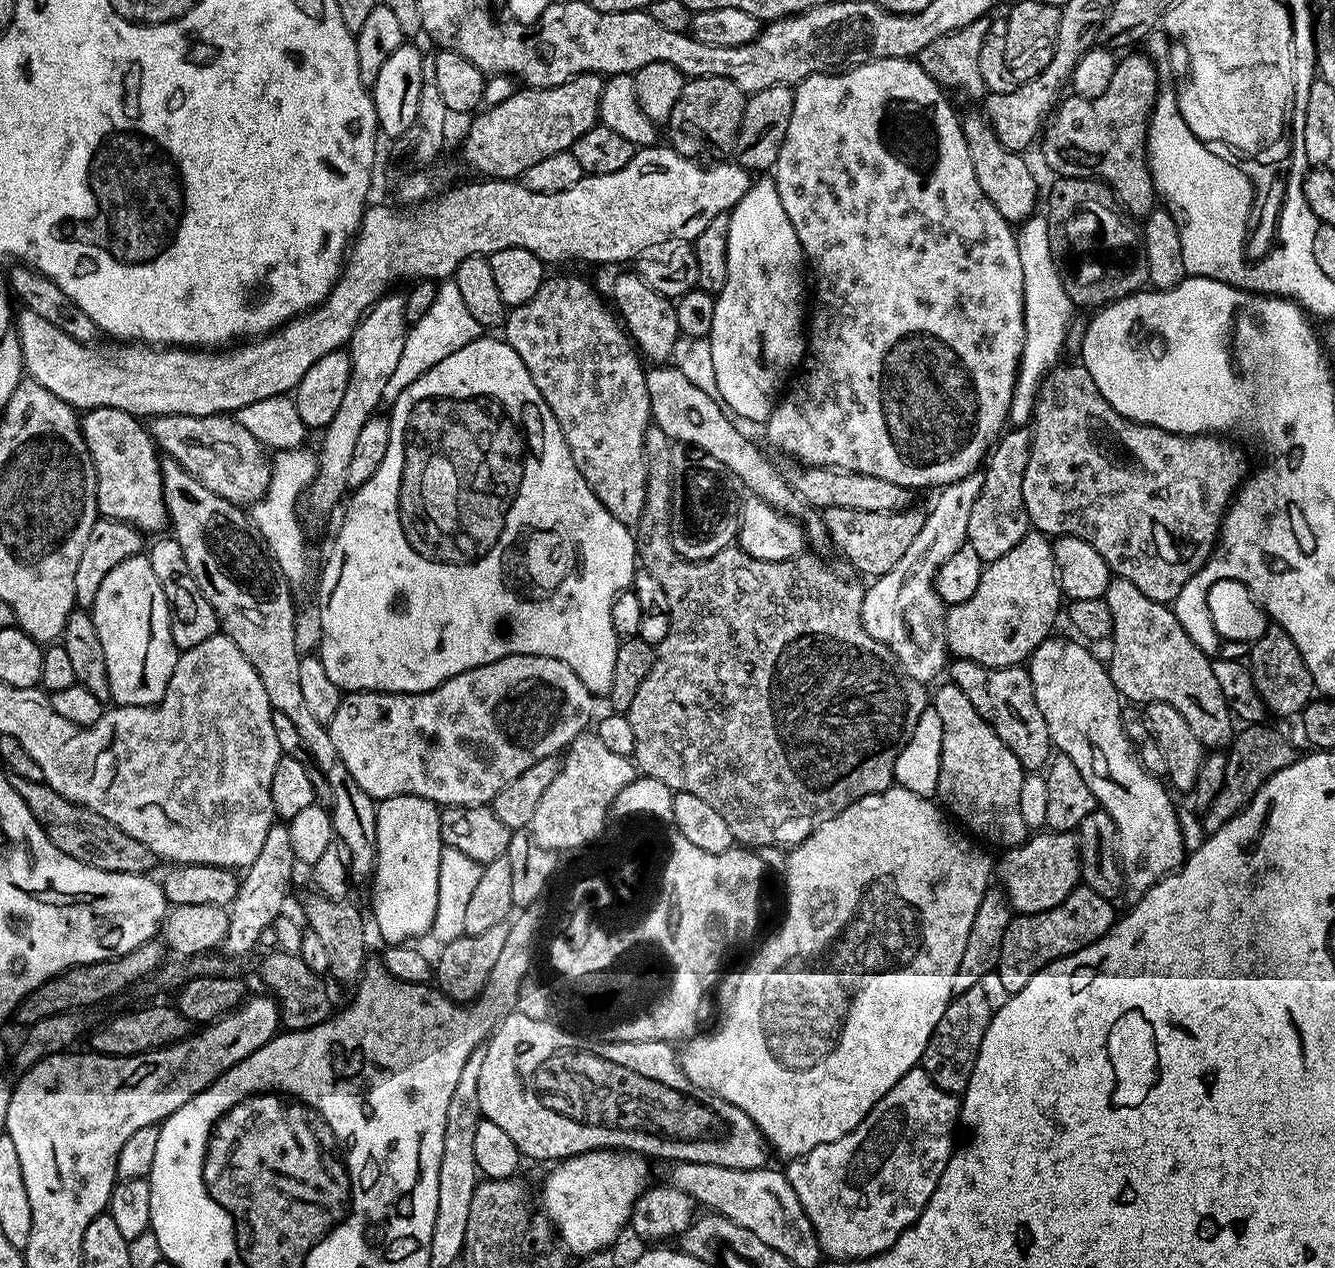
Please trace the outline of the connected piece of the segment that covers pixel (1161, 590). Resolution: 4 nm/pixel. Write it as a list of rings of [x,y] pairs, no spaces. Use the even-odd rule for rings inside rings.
[[[1061,363],[1053,368],[1041,381],[1040,388],[1036,391],[1036,403],[1032,406],[1030,421],[1032,433],[1030,458],[1026,462],[1026,478],[1022,478],[1022,498],[1026,506],[1029,525],[1049,538],[1073,536],[1082,538],[1082,542],[1090,542],[1090,546],[1094,546],[1094,550],[1098,550],[1098,554],[1102,554],[1108,571],[1113,577],[1126,578],[1130,582],[1134,582],[1134,586],[1138,586],[1138,590],[1142,590],[1142,594],[1146,594],[1146,598],[1154,598],[1154,602],[1159,604],[1168,604],[1175,601],[1182,586],[1186,586],[1186,582],[1190,582],[1192,575],[1199,568],[1203,568],[1208,557],[1212,555],[1214,545],[1220,535],[1220,525],[1224,522],[1224,513],[1227,512],[1242,481],[1249,475],[1248,460],[1244,457],[1243,450],[1238,445],[1231,444],[1228,441],[1231,439],[1225,438],[1223,435],[1179,436],[1149,424],[1139,424],[1128,420],[1122,414],[1118,414],[1118,410],[1114,410],[1110,406],[1110,402],[1106,402],[1106,398],[1102,398],[1098,386],[1094,386],[1094,378],[1090,378],[1083,363],[1075,363]]]

